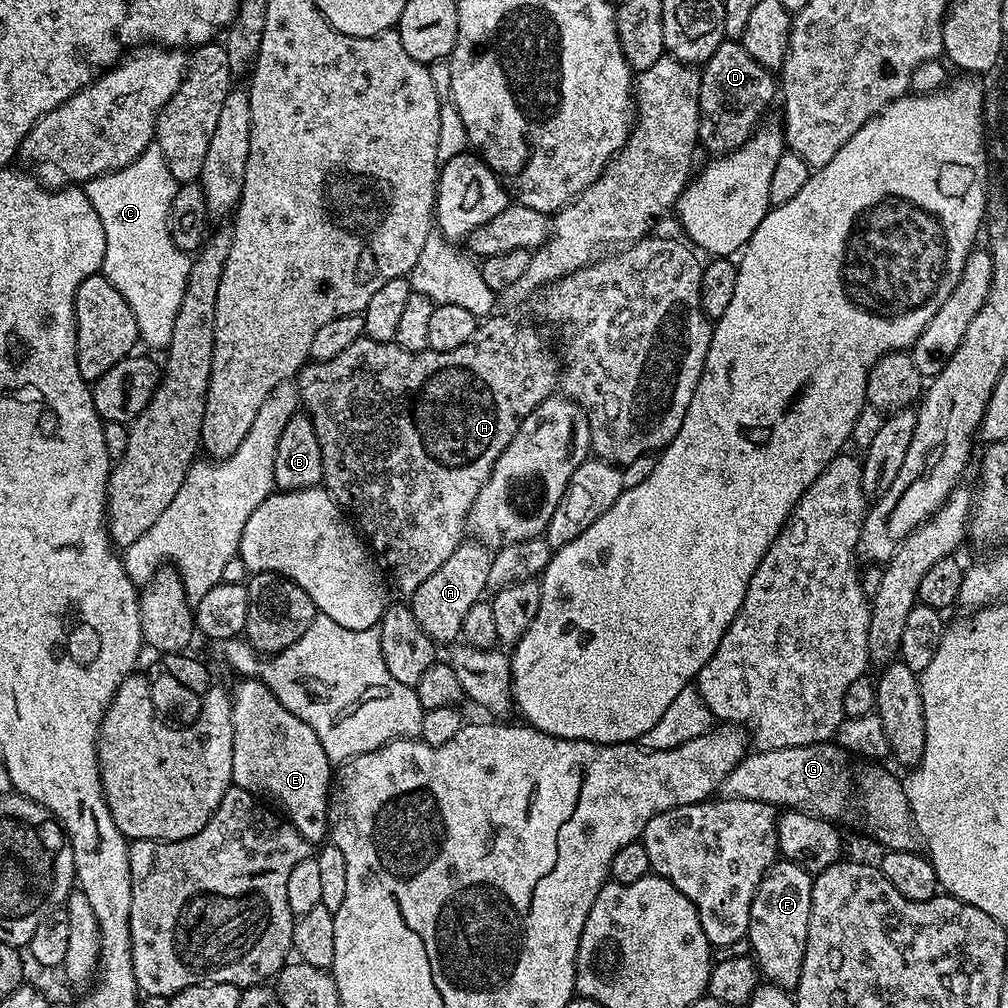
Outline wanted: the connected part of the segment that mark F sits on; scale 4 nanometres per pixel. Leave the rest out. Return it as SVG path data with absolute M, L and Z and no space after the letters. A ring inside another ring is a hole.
M780 858L771 864L766 871L758 890L754 894L754 902L750 902L750 922L746 944L752 947L759 975L767 983L777 984L785 990L795 990L802 978L802 958L806 958L806 934L810 930L810 906L812 905L813 873L807 872L802 866Z

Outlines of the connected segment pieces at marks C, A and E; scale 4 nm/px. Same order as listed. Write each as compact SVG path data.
M153 143L130 166L120 168L117 172L107 172L83 185L84 193L90 198L90 206L102 220L102 230L106 234L106 254L102 274L126 298L126 306L134 310L140 340L152 348L167 349L170 334L174 334L174 318L178 318L178 306L182 306L182 294L186 294L186 278L190 274L192 261L189 253L180 252L174 246L174 238L170 238L168 215L174 202L174 194L178 185L174 174L170 174L170 166L166 162L166 154Z
M461 541L454 554L410 594L408 605L418 624L435 643L441 644L461 635L467 611L487 591L493 555L493 551L480 541Z
M255 678L237 679L236 689L231 689L232 697L232 741L234 742L234 770L232 783L235 787L246 790L261 801L270 802L284 819L290 821L306 838L310 846L320 846L328 836L328 789L334 775L333 761L328 759L326 750L322 750L322 742L318 742L318 734L302 722L278 698L274 698L271 690Z

